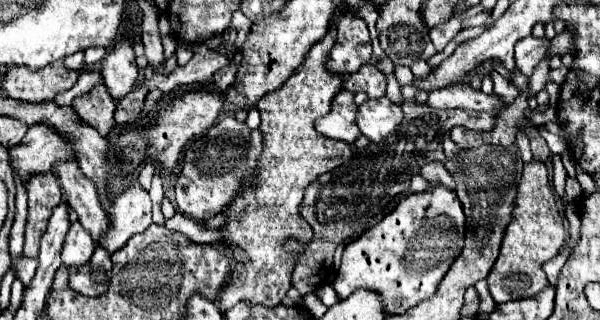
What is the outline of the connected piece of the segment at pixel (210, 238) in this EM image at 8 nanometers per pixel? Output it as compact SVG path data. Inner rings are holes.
M175 214L171 220L165 222L165 226L181 232L189 240L193 240L195 244L211 244L211 242L219 240L219 230L205 230L199 222L191 220L187 216L181 216L181 214Z

